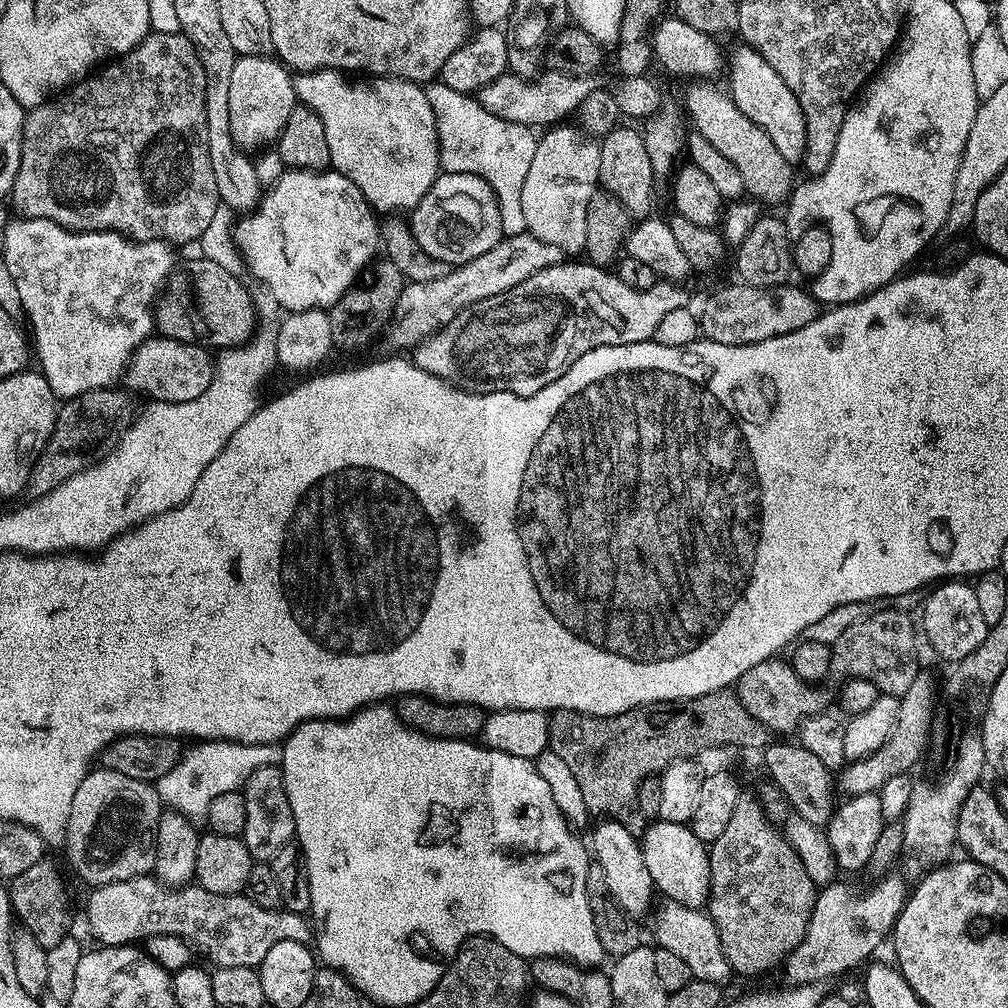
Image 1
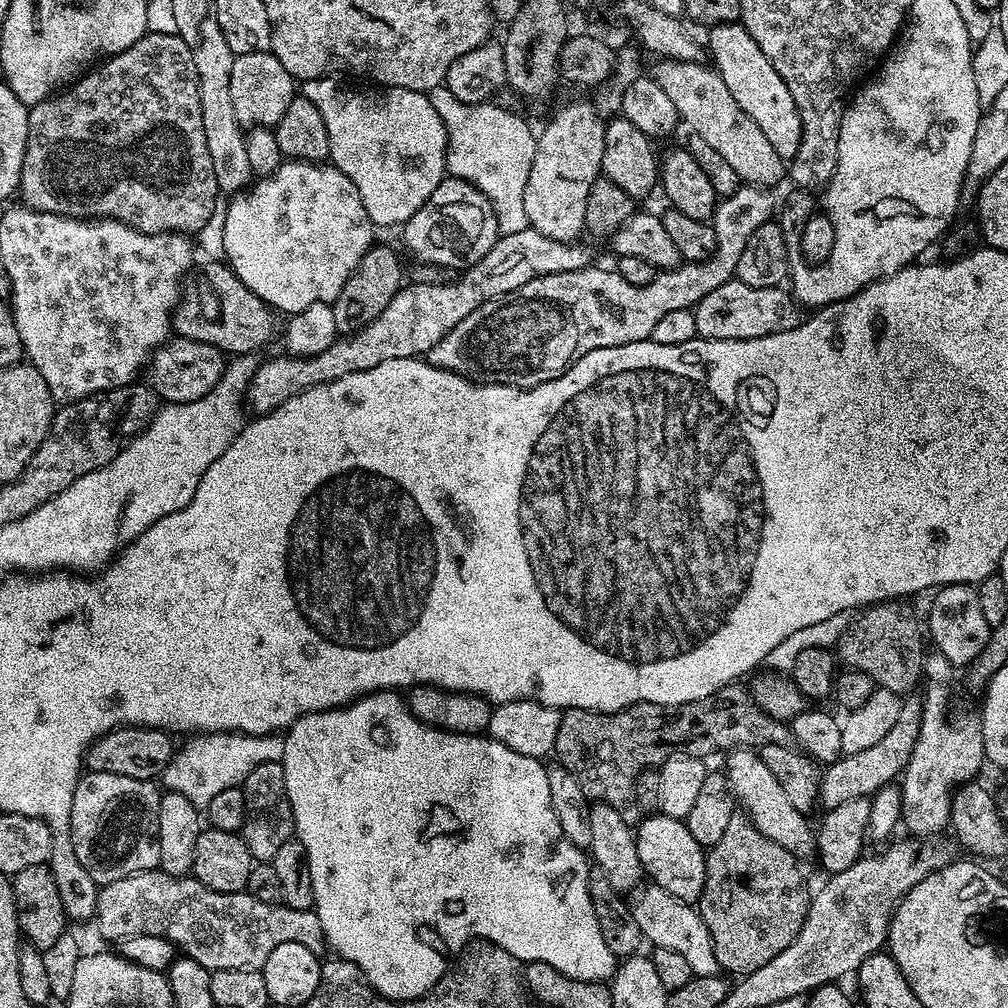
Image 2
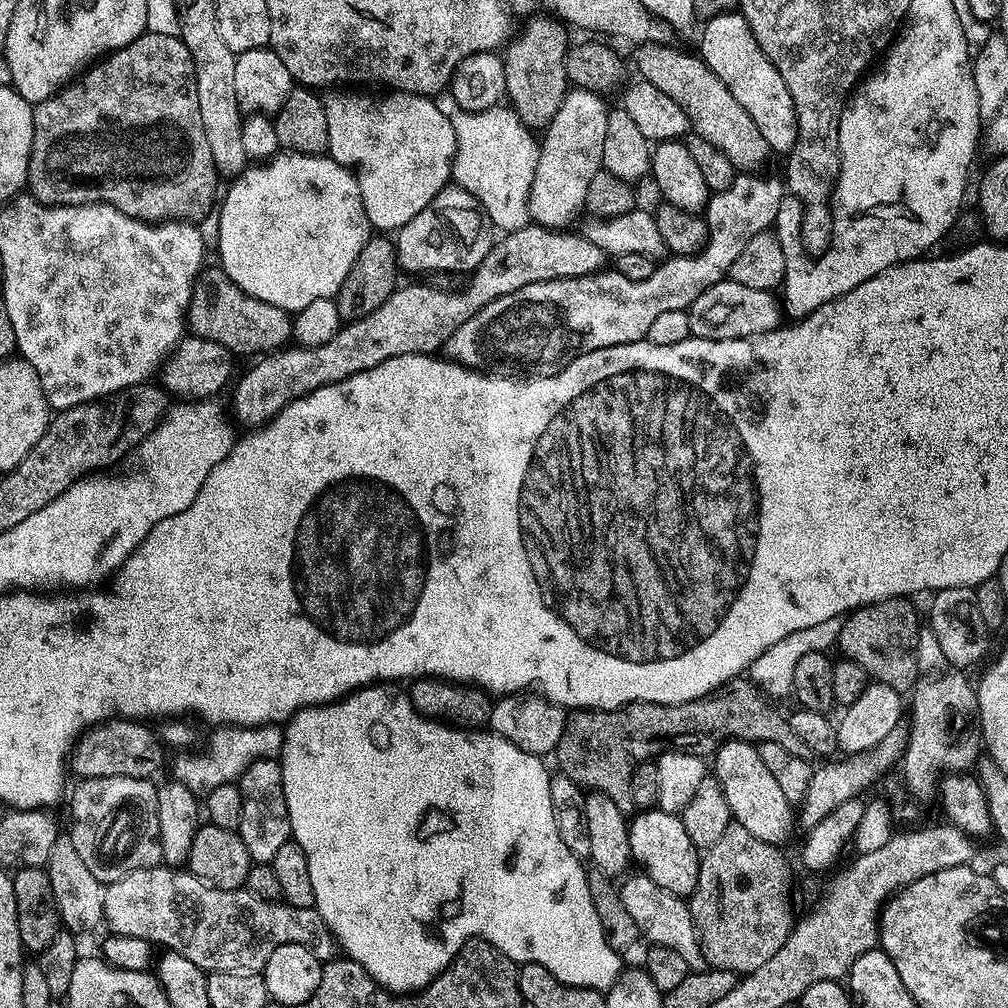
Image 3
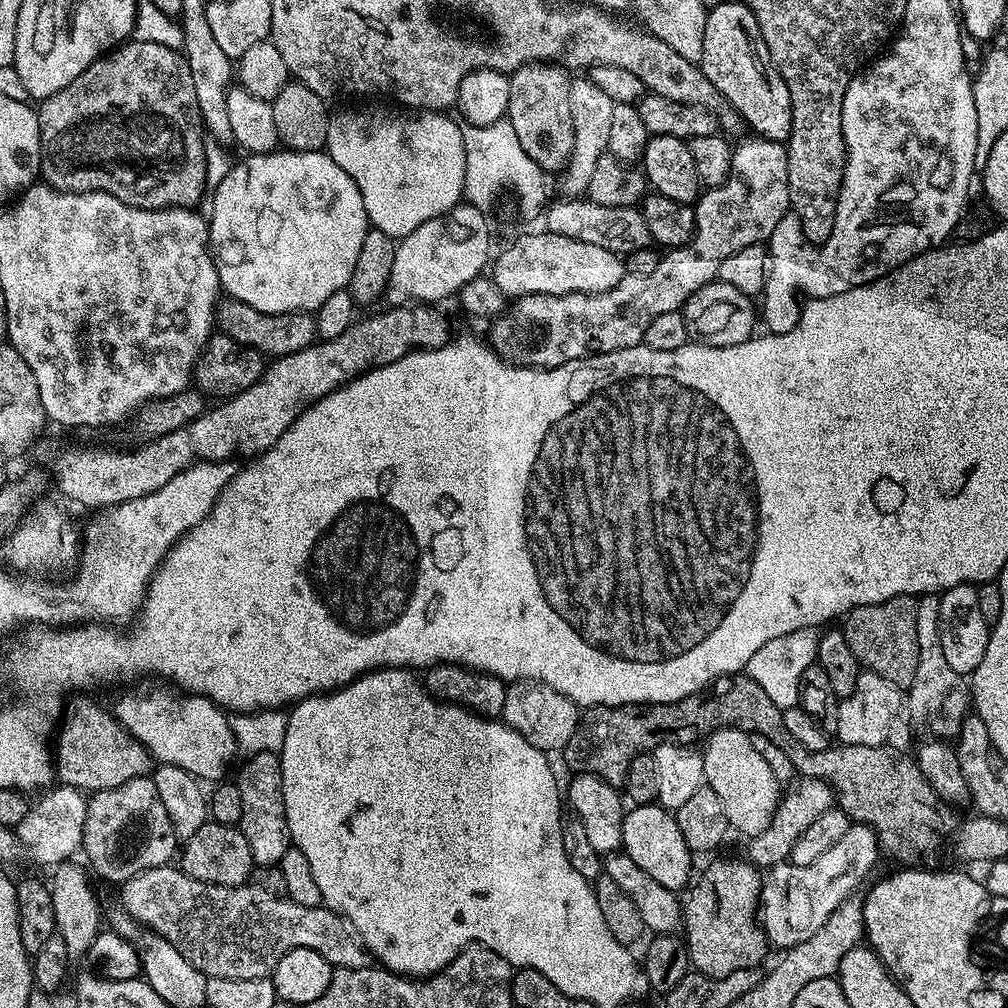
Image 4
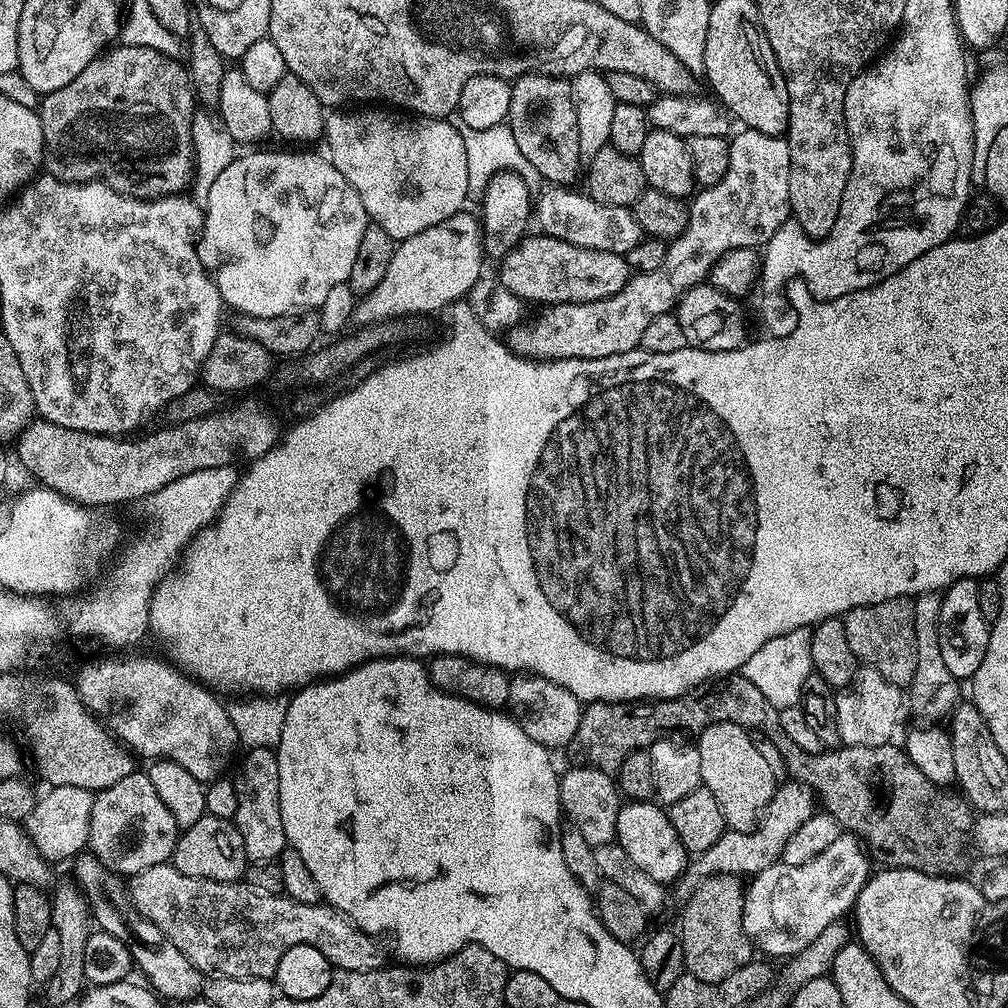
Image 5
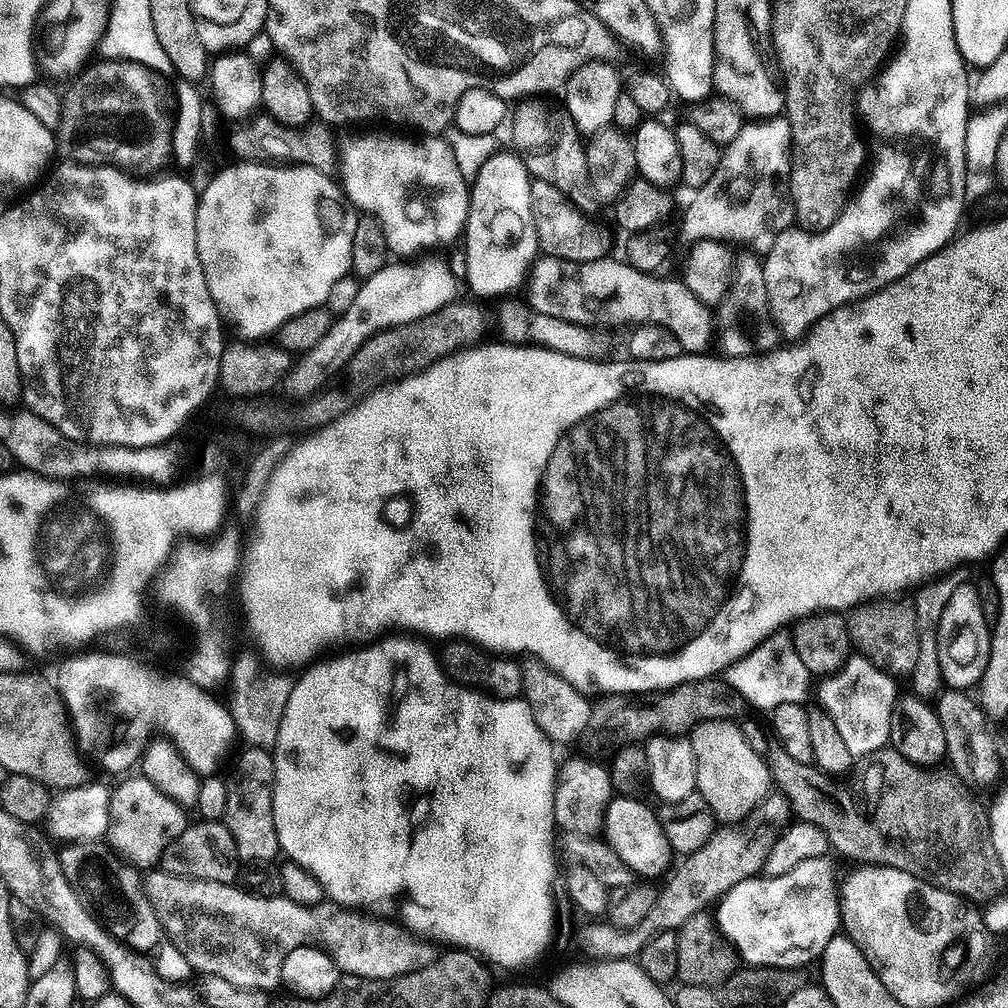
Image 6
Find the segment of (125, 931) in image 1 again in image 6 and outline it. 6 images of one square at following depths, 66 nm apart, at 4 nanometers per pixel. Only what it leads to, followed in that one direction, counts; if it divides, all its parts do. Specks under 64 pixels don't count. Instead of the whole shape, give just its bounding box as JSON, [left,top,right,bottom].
[143,870,438,993]

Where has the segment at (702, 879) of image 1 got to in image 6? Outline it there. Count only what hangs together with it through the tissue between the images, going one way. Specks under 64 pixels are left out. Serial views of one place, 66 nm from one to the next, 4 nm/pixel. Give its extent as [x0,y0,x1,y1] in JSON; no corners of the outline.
[602,795,674,877]

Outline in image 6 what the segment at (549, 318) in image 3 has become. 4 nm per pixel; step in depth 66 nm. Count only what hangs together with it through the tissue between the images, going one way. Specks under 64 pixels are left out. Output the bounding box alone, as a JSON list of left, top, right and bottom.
[679,115,794,254]

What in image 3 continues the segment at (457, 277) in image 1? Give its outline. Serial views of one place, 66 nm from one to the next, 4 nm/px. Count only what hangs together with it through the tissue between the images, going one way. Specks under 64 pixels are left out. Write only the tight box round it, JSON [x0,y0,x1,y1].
[231,223,606,430]

